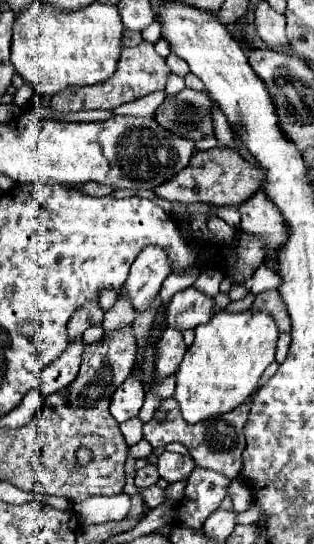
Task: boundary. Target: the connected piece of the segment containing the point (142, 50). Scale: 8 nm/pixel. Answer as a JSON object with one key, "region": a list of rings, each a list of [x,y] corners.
{"region":[[[140,42],[134,48],[122,50],[122,56],[118,62],[118,72],[114,72],[114,76],[110,80],[106,80],[106,84],[94,84],[94,88],[78,88],[78,92],[74,92],[74,96],[54,96],[50,100],[50,108],[60,114],[80,112],[80,110],[112,110],[126,102],[138,100],[150,92],[162,90],[166,86],[168,74],[170,74],[170,68],[168,68],[166,60],[156,54],[154,44]]]}

